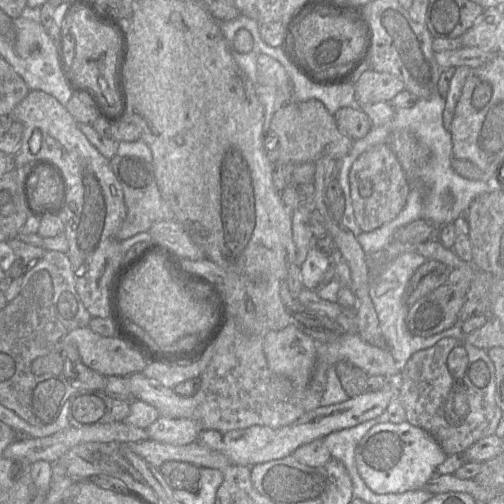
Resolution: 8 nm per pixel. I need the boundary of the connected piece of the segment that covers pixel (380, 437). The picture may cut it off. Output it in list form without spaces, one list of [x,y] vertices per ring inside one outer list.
[[[407,421],[382,422],[374,425],[355,449],[357,470],[365,484],[377,494],[421,489],[446,457],[446,453],[428,432]]]

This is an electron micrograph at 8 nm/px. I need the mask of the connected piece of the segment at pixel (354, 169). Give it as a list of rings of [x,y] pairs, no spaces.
[[[387,144],[374,145],[359,155],[349,171],[349,186],[355,220],[364,232],[393,220],[403,209],[411,189],[411,183]]]

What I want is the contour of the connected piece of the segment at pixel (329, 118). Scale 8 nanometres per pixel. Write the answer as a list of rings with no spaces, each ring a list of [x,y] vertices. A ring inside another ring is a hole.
[[[316,99],[282,106],[274,112],[270,129],[279,137],[279,161],[283,163],[315,162],[321,156],[339,160],[348,154],[354,141],[339,131],[333,115]]]

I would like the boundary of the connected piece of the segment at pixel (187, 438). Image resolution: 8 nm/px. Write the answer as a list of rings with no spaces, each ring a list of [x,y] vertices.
[[[160,416],[146,430],[149,439],[175,446],[197,441],[202,431],[200,426],[192,420],[164,416]]]

